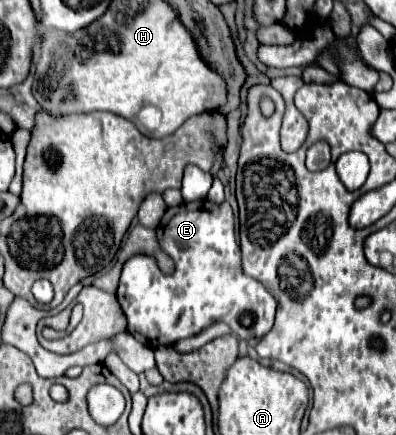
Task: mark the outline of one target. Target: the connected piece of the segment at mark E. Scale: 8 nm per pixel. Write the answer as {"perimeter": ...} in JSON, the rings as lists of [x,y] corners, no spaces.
{"perimeter":[[[196,200],[196,202],[184,202],[180,206],[168,208],[158,226],[158,242],[166,250],[166,254],[174,258],[176,264],[174,274],[170,276],[162,274],[152,256],[140,254],[140,256],[132,256],[124,264],[120,276],[118,302],[128,318],[128,332],[138,342],[146,346],[176,344],[178,340],[200,332],[204,326],[210,326],[216,320],[226,322],[240,340],[262,338],[266,332],[270,332],[274,324],[276,300],[258,280],[246,276],[242,270],[240,264],[242,256],[236,239],[234,212],[228,202],[212,204],[208,200]]]}

